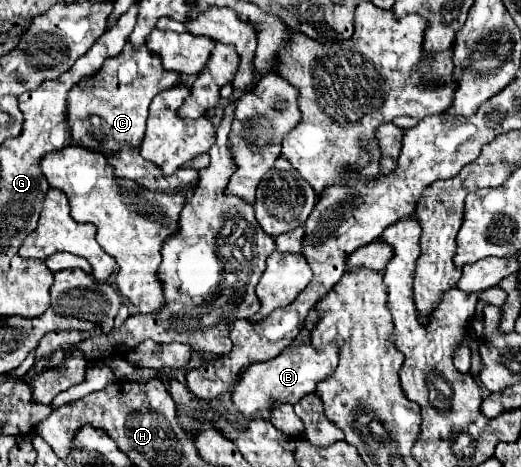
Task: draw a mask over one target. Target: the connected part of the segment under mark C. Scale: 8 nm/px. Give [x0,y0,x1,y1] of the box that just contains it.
[67,42,179,154]

